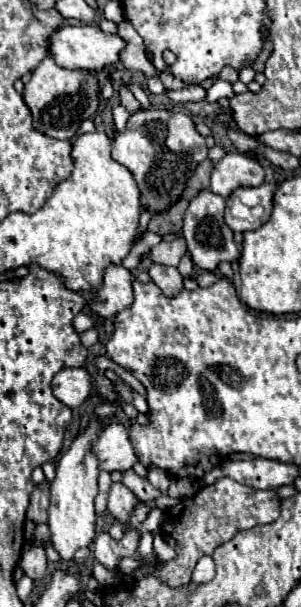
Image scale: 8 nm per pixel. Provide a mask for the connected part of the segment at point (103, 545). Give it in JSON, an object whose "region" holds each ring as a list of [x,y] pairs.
{"region":[[[100,533],[94,539],[94,557],[108,569],[116,569],[120,555],[118,555],[118,543],[108,535],[108,533]]]}

